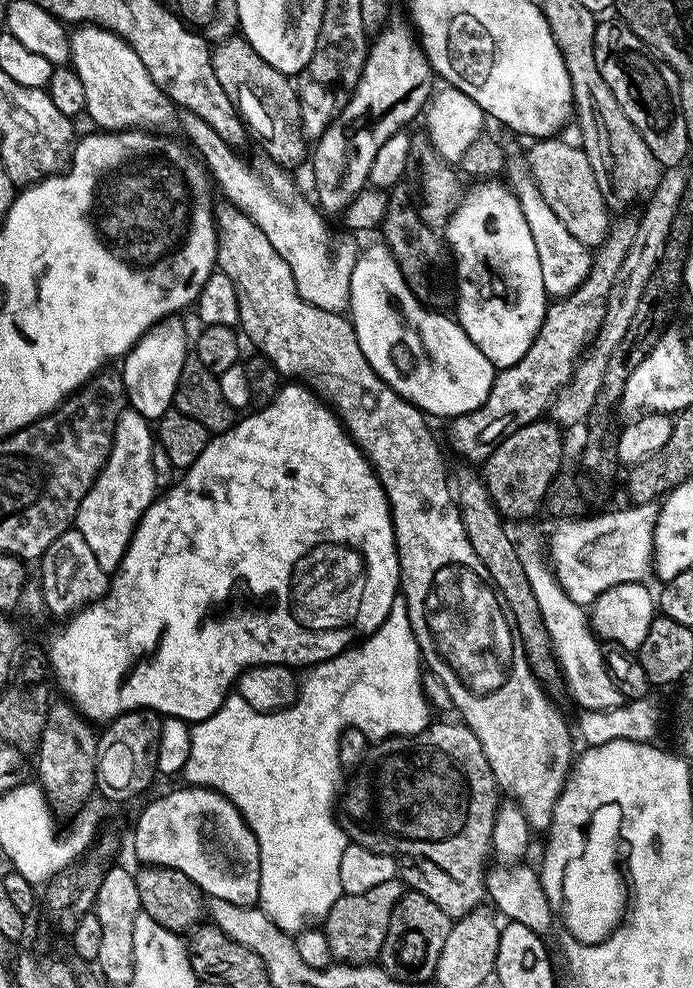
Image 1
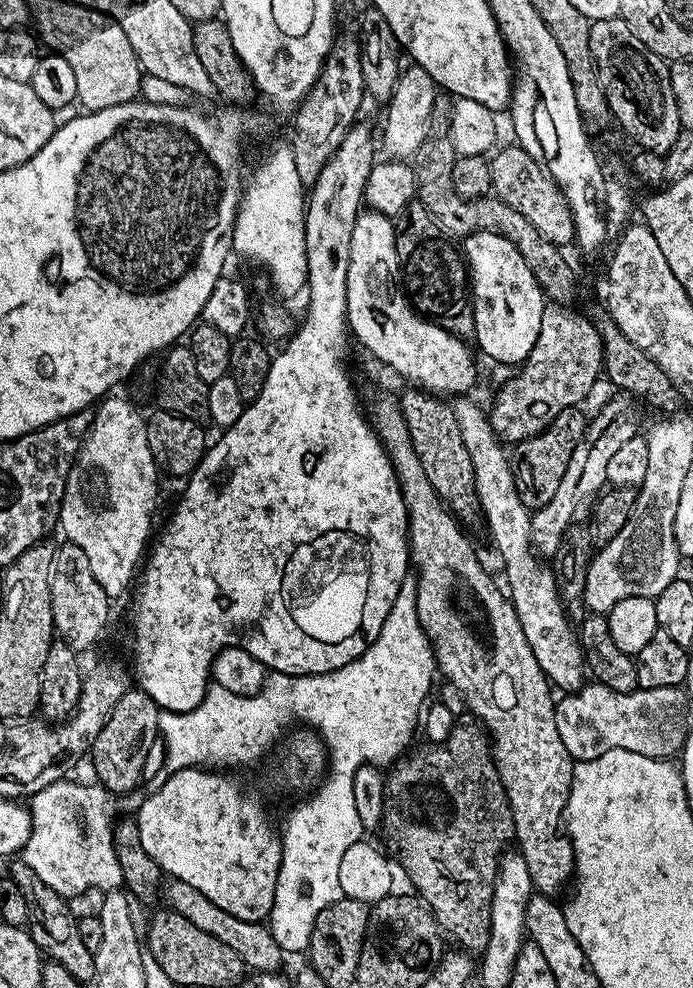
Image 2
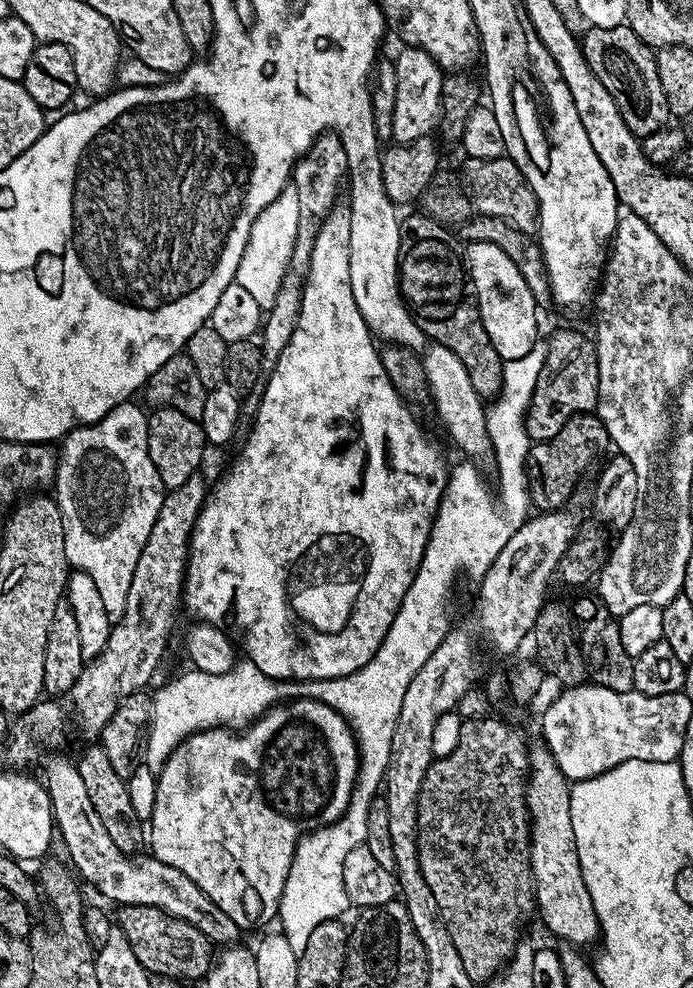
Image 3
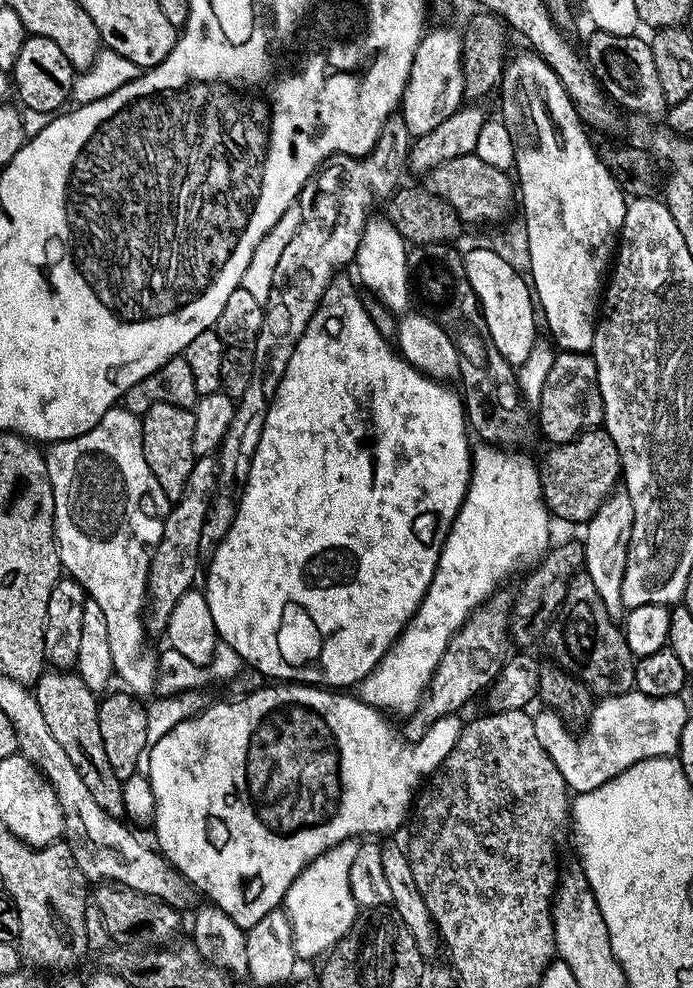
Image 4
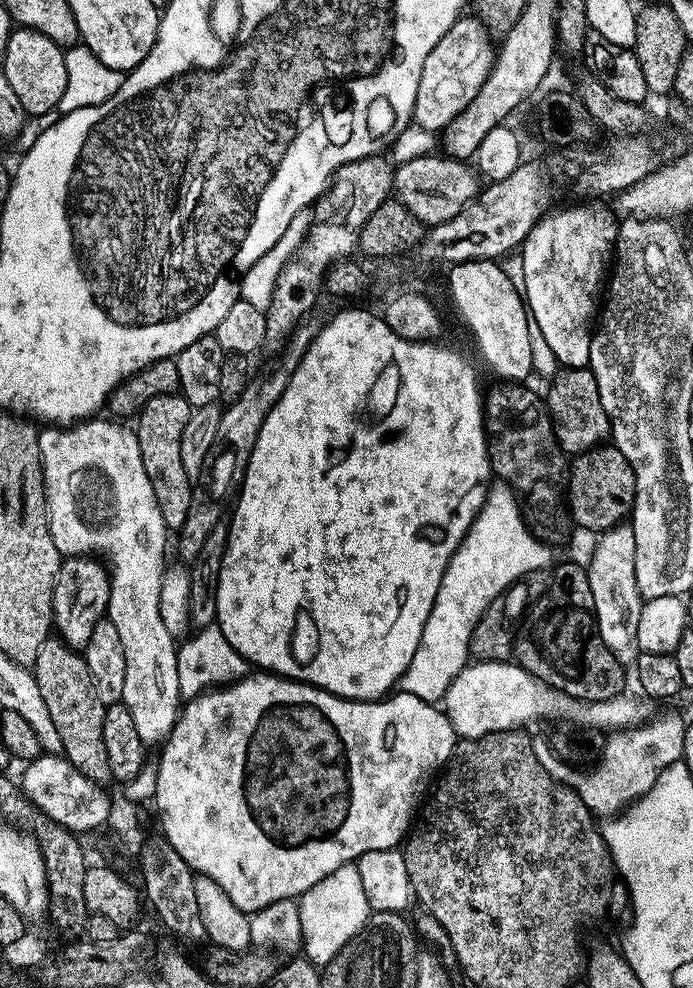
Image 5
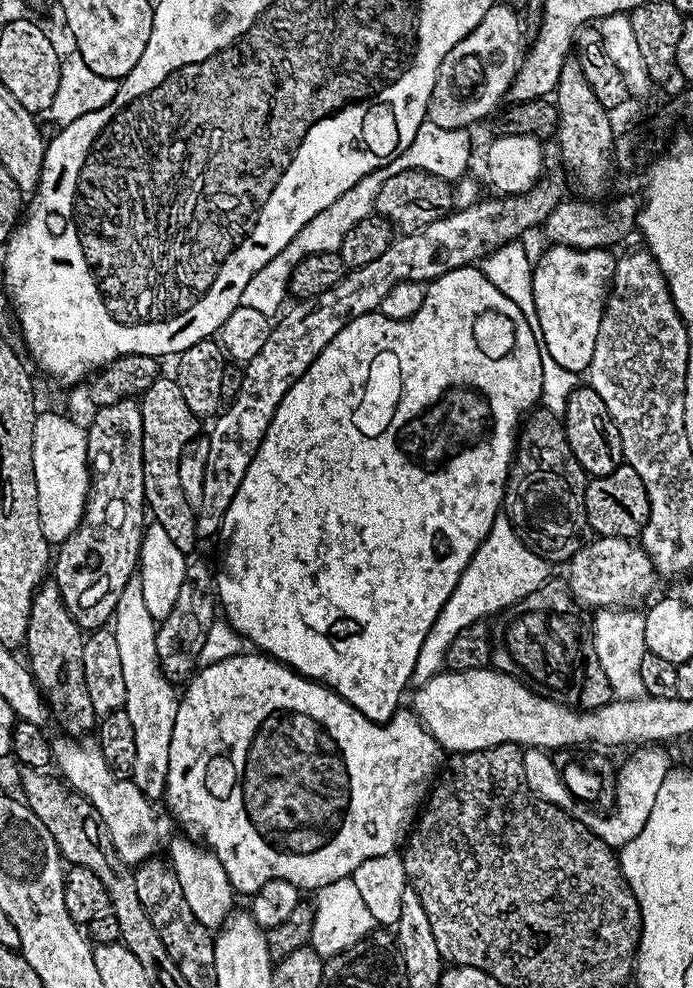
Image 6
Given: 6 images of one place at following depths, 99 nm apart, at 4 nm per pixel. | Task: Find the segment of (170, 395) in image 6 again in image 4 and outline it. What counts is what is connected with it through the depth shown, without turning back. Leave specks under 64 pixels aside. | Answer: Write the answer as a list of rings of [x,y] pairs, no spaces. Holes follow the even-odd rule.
[[[159,404],[150,406],[140,421],[142,426],[142,450],[146,454],[146,466],[150,466],[158,486],[175,502],[183,496],[188,480],[194,474],[192,468],[198,464],[194,454],[194,414],[187,408]]]

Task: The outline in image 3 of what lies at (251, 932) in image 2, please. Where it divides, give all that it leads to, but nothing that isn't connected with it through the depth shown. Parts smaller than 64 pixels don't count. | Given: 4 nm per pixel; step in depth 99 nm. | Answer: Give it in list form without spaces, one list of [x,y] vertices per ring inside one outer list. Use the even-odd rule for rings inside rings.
[[[71,759],[50,761],[44,768],[44,776],[55,817],[55,831],[59,839],[60,836],[64,839],[64,848],[69,856],[67,859],[85,885],[93,884],[106,899],[113,900],[116,906],[133,904],[157,907],[174,918],[190,922],[213,945],[232,946],[239,941],[237,938],[241,936],[242,930],[237,923],[224,910],[218,910],[212,899],[194,882],[190,882],[182,870],[166,866],[166,862],[151,854],[123,852],[114,846],[114,842],[110,842],[106,826],[102,826],[98,814],[94,814],[94,806],[90,806],[90,794],[86,794],[82,774],[78,774]]]

